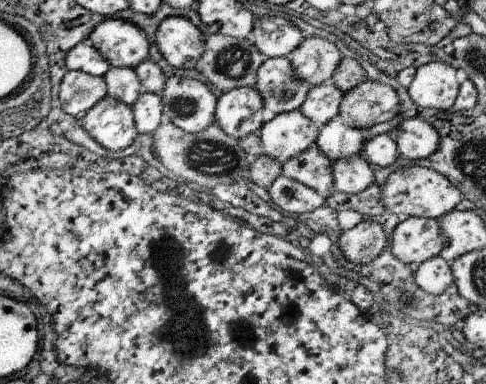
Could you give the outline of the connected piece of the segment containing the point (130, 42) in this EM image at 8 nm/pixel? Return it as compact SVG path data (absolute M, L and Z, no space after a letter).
M104 17L88 42L112 68L134 69L149 55L150 44L144 30L122 19Z

